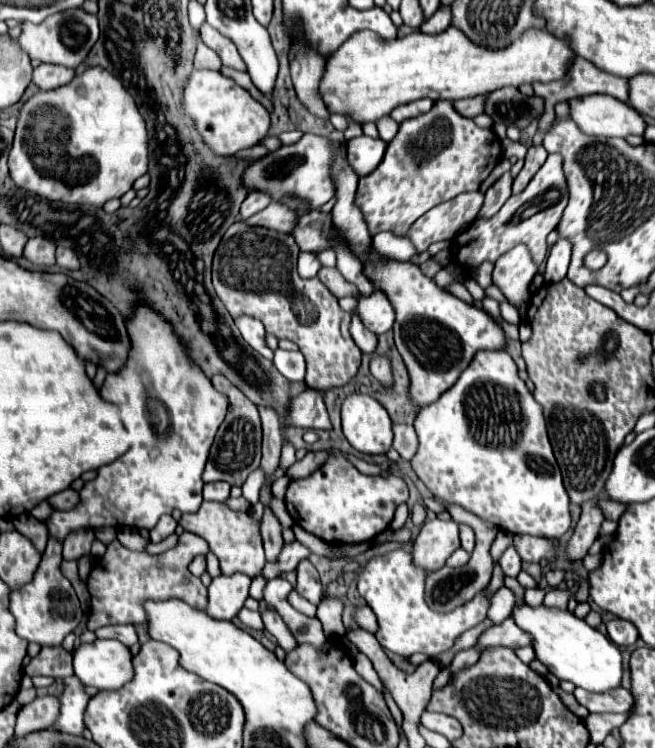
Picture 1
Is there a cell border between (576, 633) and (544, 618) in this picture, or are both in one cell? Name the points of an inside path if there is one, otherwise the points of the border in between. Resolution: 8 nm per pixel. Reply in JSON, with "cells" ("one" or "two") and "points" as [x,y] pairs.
{"cells":"one","points":[[572,634]]}

